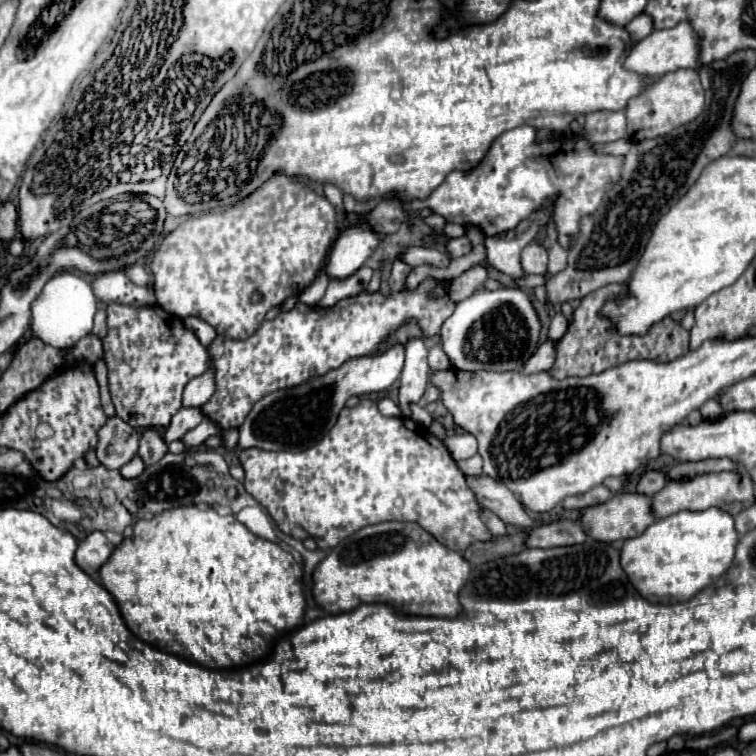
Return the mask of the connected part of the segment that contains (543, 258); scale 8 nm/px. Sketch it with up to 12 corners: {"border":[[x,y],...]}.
{"border":[[538,243],[522,251],[522,269],[534,275],[548,273],[546,249]]}

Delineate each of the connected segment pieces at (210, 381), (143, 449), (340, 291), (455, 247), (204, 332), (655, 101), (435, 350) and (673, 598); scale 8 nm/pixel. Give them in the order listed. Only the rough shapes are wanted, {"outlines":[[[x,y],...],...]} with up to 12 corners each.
{"outlines":[[[214,367],[192,379],[184,391],[186,407],[202,407],[216,391]],[[146,429],[138,455],[146,465],[168,453],[168,443],[158,429]],[[360,267],[346,281],[330,281],[318,307],[334,307],[338,301],[362,293],[372,269]],[[468,237],[448,239],[450,257],[462,257],[470,251]],[[186,317],[184,327],[194,331],[204,349],[216,339],[214,327],[198,317]],[[696,69],[662,75],[626,107],[628,139],[694,121],[704,109]],[[442,343],[430,349],[428,363],[432,371],[450,367]],[[722,509],[680,511],[626,539],[650,603],[688,601],[734,557]]]}

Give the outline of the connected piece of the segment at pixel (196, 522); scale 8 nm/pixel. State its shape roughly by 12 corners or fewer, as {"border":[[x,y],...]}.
{"border":[[212,507],[138,519],[100,585],[208,669],[302,625],[302,567]]}

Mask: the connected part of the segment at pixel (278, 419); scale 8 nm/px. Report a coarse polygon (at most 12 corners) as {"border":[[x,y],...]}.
{"border":[[404,347],[264,395],[238,449],[304,451],[352,395],[388,389]]}

